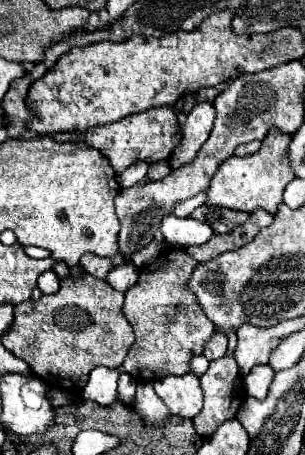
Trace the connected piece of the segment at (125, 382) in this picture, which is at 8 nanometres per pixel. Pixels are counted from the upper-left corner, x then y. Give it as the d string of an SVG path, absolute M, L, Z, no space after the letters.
M121 373L121 375L119 375L117 399L119 399L123 405L131 405L133 397L135 397L135 379L131 379L131 375L127 375L127 373Z

